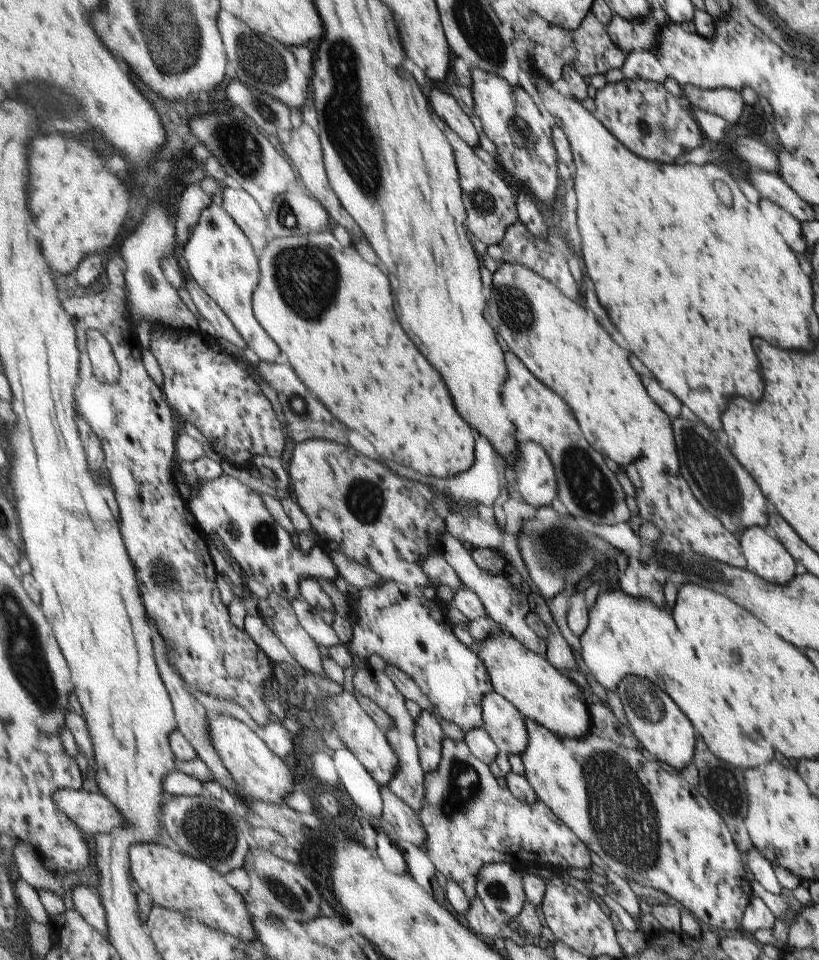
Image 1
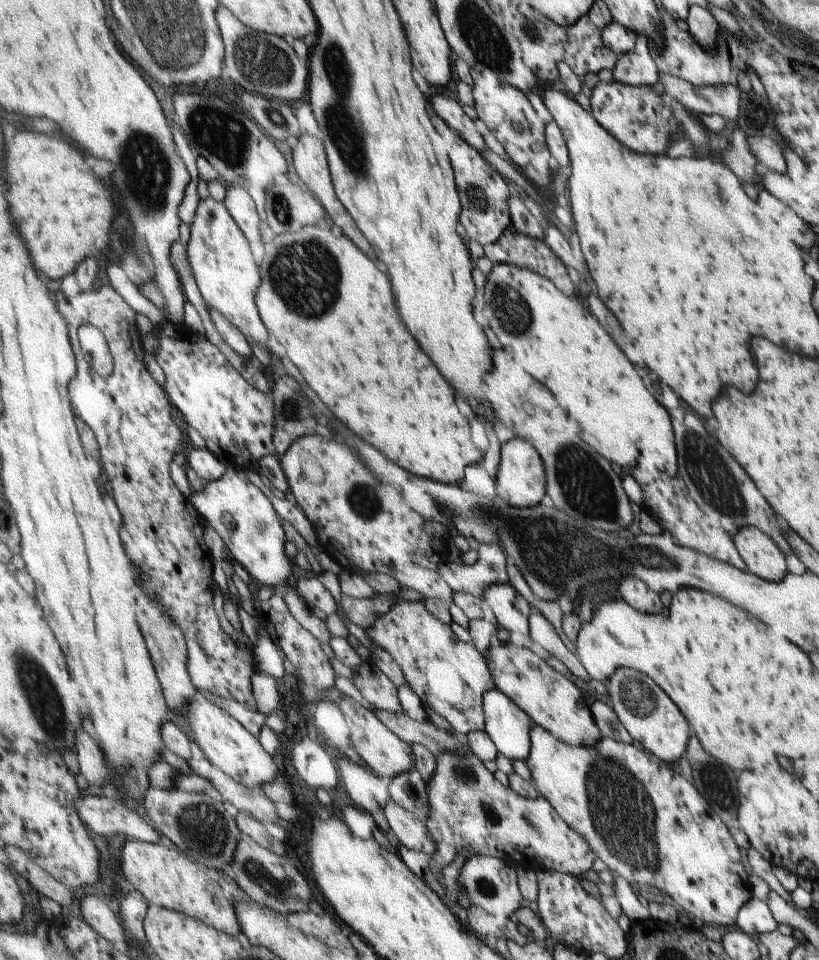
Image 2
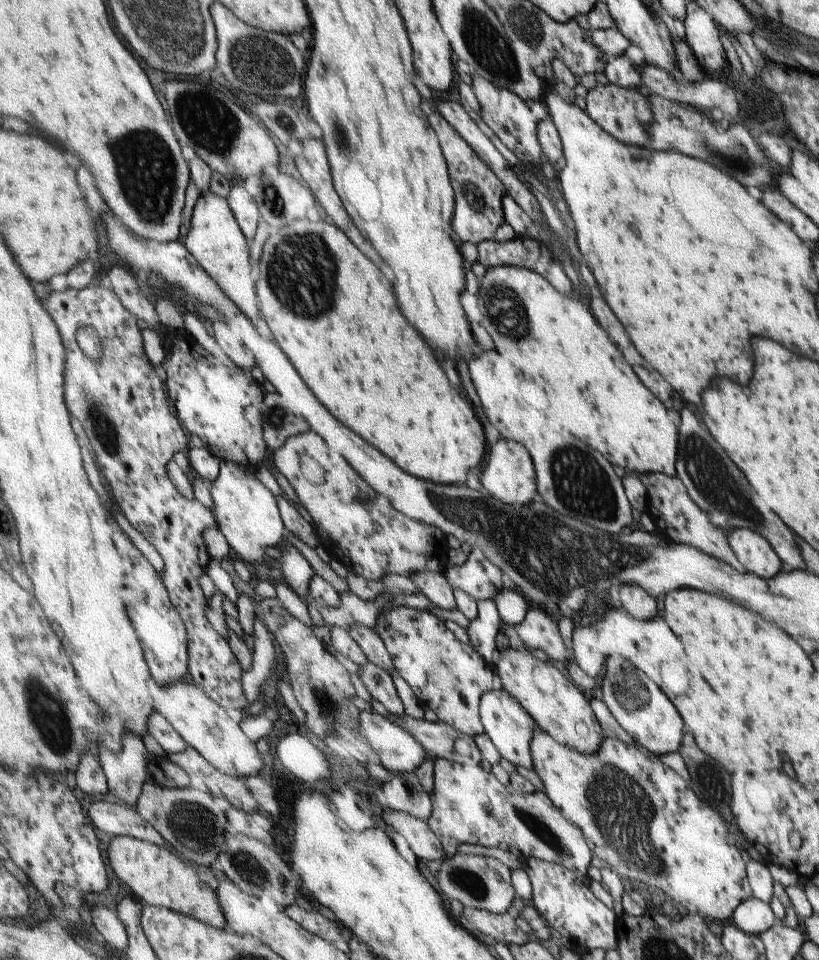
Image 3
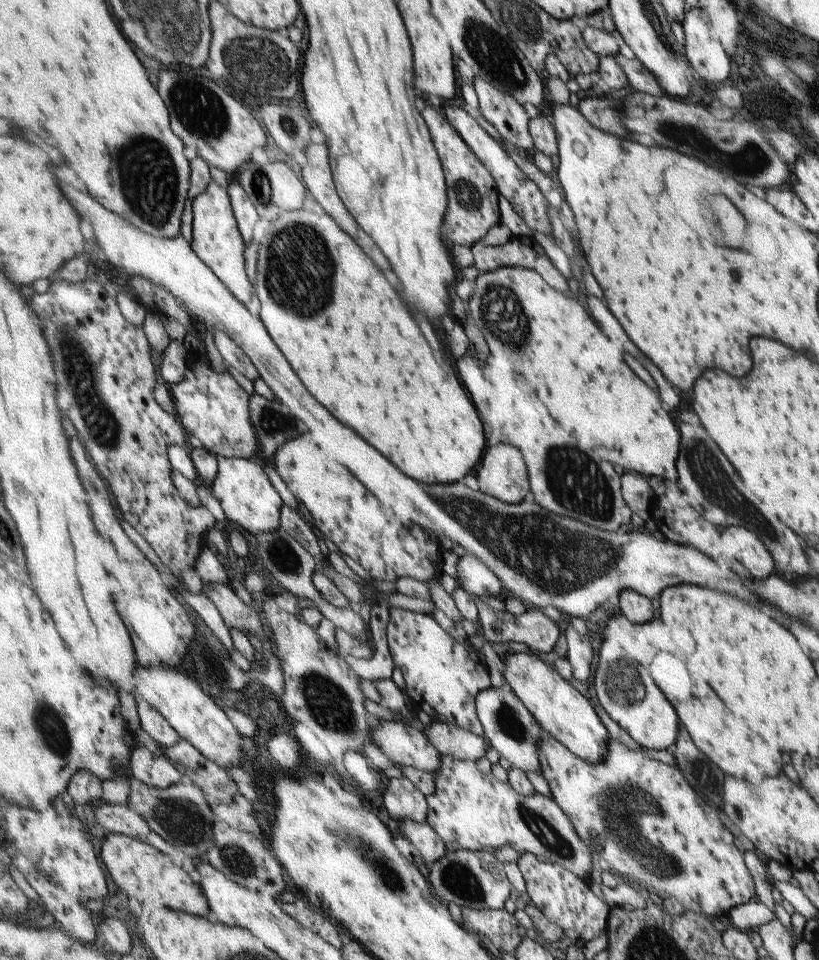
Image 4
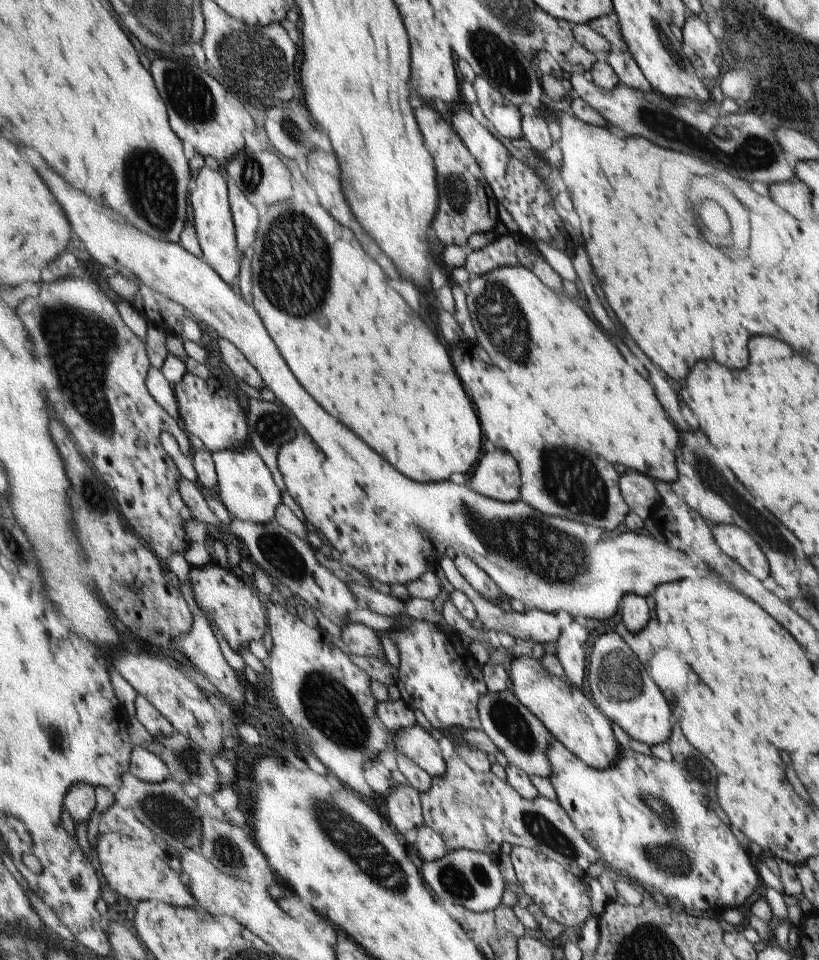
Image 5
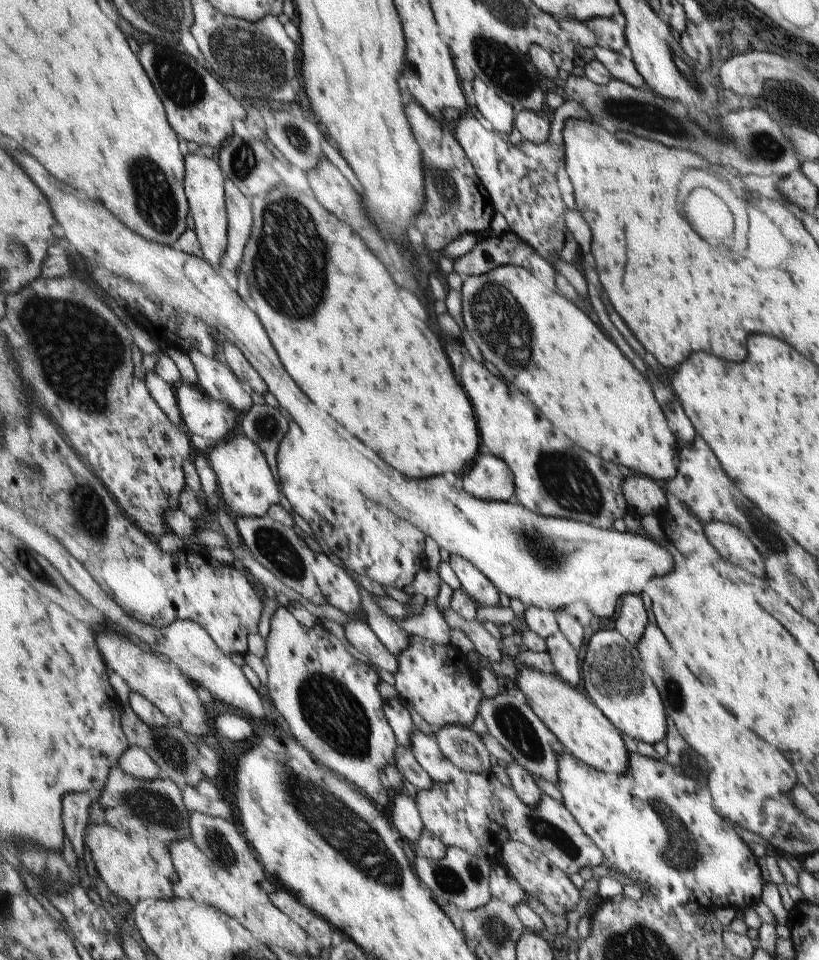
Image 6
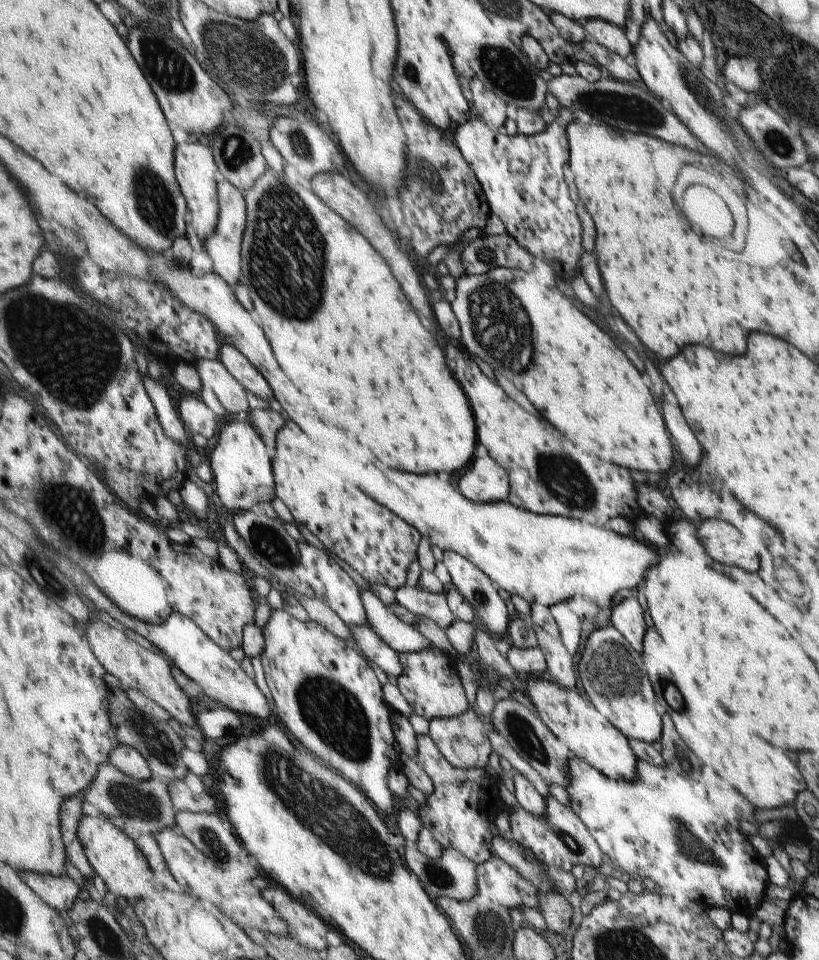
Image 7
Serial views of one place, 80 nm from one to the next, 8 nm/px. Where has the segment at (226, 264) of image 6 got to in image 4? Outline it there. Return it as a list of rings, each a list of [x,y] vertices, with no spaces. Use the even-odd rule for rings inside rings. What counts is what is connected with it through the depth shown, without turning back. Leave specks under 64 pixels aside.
[[[231,183],[228,186],[228,193],[232,200],[232,207],[240,226],[241,234],[244,235],[244,241],[246,245],[253,242],[253,230],[259,222],[259,212],[255,208],[255,204],[251,202],[251,197],[248,195],[248,191],[238,183]]]

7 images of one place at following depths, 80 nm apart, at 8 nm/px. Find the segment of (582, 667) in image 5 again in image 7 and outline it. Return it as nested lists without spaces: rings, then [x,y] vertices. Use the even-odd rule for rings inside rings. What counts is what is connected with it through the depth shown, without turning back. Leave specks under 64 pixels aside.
[[[534,624],[533,628],[539,639],[539,647],[546,654],[548,678],[575,689],[577,672],[575,672],[571,651],[560,637],[554,637],[549,631],[542,630]]]

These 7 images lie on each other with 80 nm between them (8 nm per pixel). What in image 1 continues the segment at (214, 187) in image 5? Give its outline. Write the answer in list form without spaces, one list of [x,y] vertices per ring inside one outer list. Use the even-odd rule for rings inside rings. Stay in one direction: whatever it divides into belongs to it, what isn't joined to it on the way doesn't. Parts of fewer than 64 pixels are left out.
[[[213,202],[203,211],[199,224],[194,226],[191,238],[183,245],[182,254],[187,260],[189,274],[197,279],[209,296],[225,311],[248,347],[261,361],[274,363],[281,356],[282,350],[254,313],[253,297],[262,275],[260,258],[255,254],[254,248],[252,239],[233,220],[229,211]]]

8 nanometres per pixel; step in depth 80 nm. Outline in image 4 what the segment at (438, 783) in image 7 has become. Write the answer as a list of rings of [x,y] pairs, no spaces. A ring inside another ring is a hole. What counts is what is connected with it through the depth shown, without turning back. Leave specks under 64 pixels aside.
[[[372,719],[372,740],[376,746],[387,755],[393,762],[394,766],[412,766],[433,774],[441,771],[442,757],[438,748],[431,744],[425,732],[413,726],[401,724],[398,721],[387,719]]]

